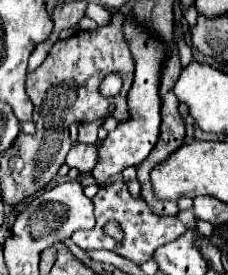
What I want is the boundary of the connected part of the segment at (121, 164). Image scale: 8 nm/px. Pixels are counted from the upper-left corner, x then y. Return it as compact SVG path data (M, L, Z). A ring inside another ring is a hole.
M131 17L125 21L125 37L131 45L131 53L135 57L135 81L133 87L127 93L127 105L129 105L129 117L127 121L121 121L115 131L107 135L107 139L99 145L99 163L91 171L99 185L103 185L109 177L125 171L127 167L135 167L151 153L151 149L157 143L159 137L159 123L161 123L161 99L159 99L159 71L167 57L167 49L159 45L157 39L147 35Z

